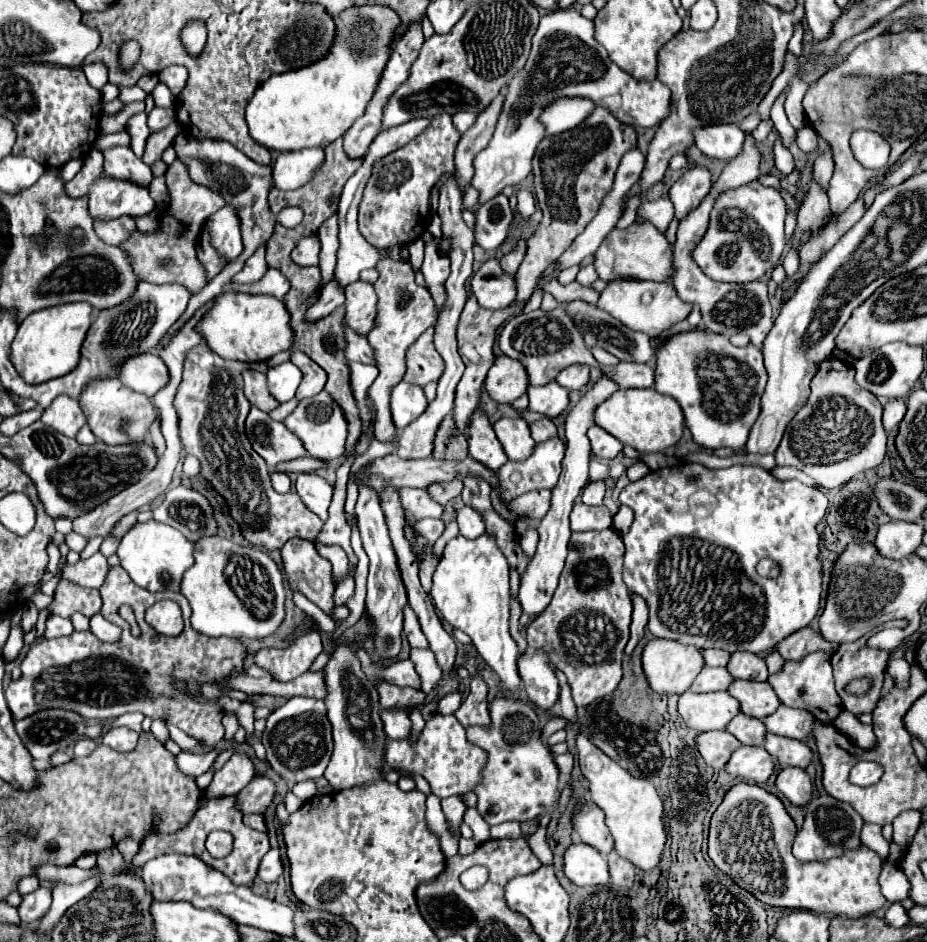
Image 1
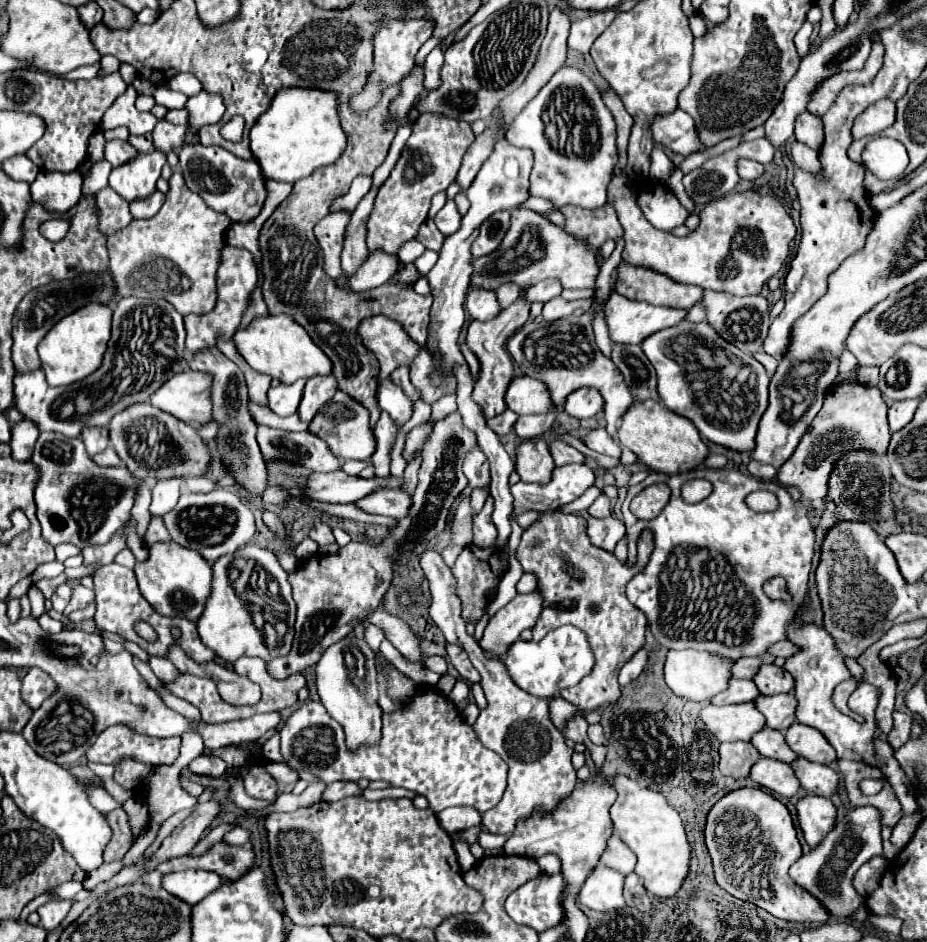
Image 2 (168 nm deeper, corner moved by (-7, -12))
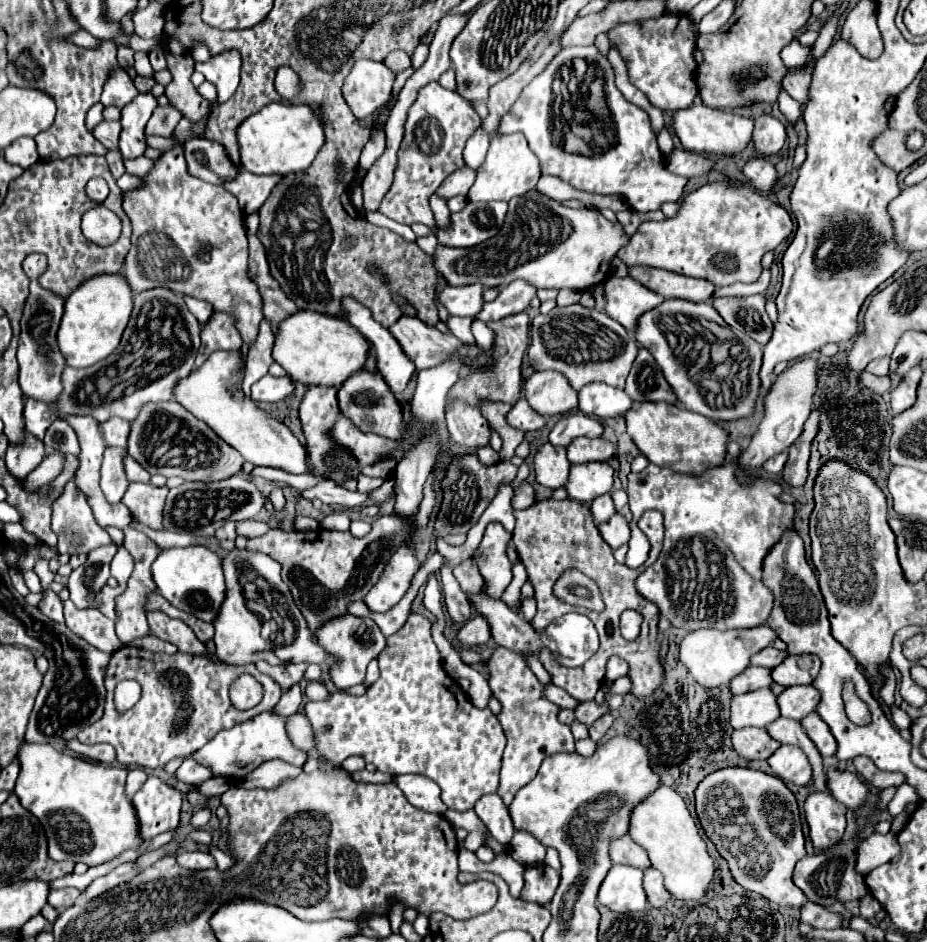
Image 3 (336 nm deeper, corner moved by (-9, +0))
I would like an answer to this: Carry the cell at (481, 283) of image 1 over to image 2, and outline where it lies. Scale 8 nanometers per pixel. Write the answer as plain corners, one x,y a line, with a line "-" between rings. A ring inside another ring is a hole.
470,290
466,294
464,308
472,320
492,320
500,312
496,292
490,290

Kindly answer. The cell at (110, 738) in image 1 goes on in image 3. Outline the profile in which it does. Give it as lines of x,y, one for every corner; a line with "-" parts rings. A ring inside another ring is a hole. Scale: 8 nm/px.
22,742
18,748
18,764
20,774
14,792
20,798
20,804
44,826
50,858
96,866
142,844
134,808
130,808
130,798
124,796
126,768
82,760
64,754
50,744
28,742

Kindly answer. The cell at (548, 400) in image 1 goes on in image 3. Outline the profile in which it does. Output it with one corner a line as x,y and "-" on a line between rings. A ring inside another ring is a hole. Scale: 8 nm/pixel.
518,400
514,404
514,408
508,412
508,422
516,428
520,428
522,432
528,432
528,430
540,430
546,426
546,416
534,412
530,406
524,404
526,400

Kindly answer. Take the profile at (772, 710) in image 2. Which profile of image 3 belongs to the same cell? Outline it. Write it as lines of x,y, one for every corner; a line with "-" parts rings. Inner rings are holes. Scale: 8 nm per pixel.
790,686
790,688
784,688
784,692
778,696
776,702
784,718
802,720
816,708
818,700
820,696
814,686

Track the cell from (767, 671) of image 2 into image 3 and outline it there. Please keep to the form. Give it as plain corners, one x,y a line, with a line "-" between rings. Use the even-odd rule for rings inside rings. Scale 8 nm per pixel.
792,654
786,656
784,662
772,670
772,680
780,686
810,684
820,670
820,660
816,656
802,656
802,668
800,668
798,660
800,660
800,656
792,656

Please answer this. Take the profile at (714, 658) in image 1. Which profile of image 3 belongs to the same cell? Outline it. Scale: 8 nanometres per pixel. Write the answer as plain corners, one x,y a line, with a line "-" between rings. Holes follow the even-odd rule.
766,646
764,650
756,652
756,654
750,658
750,664
752,664
752,666
774,668
774,666
778,666
786,656
788,656
788,652
780,652
780,650
776,650
774,646

